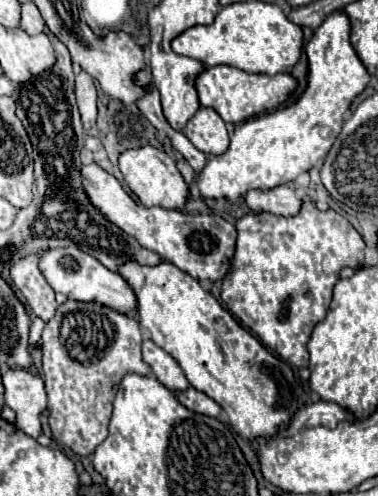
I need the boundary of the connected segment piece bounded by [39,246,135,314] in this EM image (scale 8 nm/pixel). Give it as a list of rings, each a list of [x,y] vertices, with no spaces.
[[[75,246],[49,248],[49,250],[41,252],[39,254],[39,268],[41,268],[47,284],[55,292],[61,292],[71,300],[99,302],[99,304],[105,304],[105,306],[119,310],[123,314],[135,312],[135,296],[133,296],[133,290],[129,288],[129,284],[125,284],[125,280],[117,272],[105,268],[97,258],[81,252]]]

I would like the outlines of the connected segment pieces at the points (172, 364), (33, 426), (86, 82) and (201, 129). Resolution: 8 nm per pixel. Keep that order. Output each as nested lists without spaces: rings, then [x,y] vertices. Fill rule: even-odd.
[[[143,340],[143,360],[151,366],[157,380],[163,386],[167,386],[171,392],[177,392],[189,386],[177,360],[169,352],[159,348],[153,340]]]
[[[7,370],[3,376],[5,404],[17,414],[17,428],[31,438],[39,438],[39,414],[47,408],[43,380],[31,370]]]
[[[87,72],[77,74],[75,78],[75,96],[77,96],[77,106],[81,112],[81,120],[83,120],[83,128],[89,130],[95,126],[95,118],[97,118],[97,92],[93,86],[93,78]]]
[[[199,108],[197,114],[187,122],[183,134],[191,144],[207,156],[223,154],[229,148],[229,134],[225,122],[213,108]]]

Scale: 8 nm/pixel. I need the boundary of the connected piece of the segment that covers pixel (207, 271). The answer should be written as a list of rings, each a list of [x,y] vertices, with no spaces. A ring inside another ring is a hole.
[[[87,164],[81,168],[81,182],[89,202],[125,234],[133,236],[143,248],[157,252],[163,260],[173,262],[183,272],[191,274],[195,280],[221,280],[229,270],[229,256],[233,256],[233,244],[237,232],[233,224],[217,214],[183,214],[165,208],[145,208],[137,204],[121,186],[121,182],[97,164]]]

